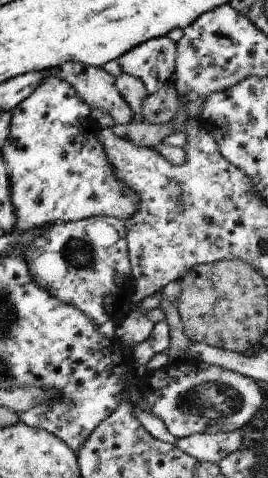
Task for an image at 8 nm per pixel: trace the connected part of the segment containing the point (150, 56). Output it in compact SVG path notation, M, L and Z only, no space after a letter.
M161 36L134 47L122 55L117 63L123 72L139 78L148 94L154 94L173 77L176 57L175 42Z

